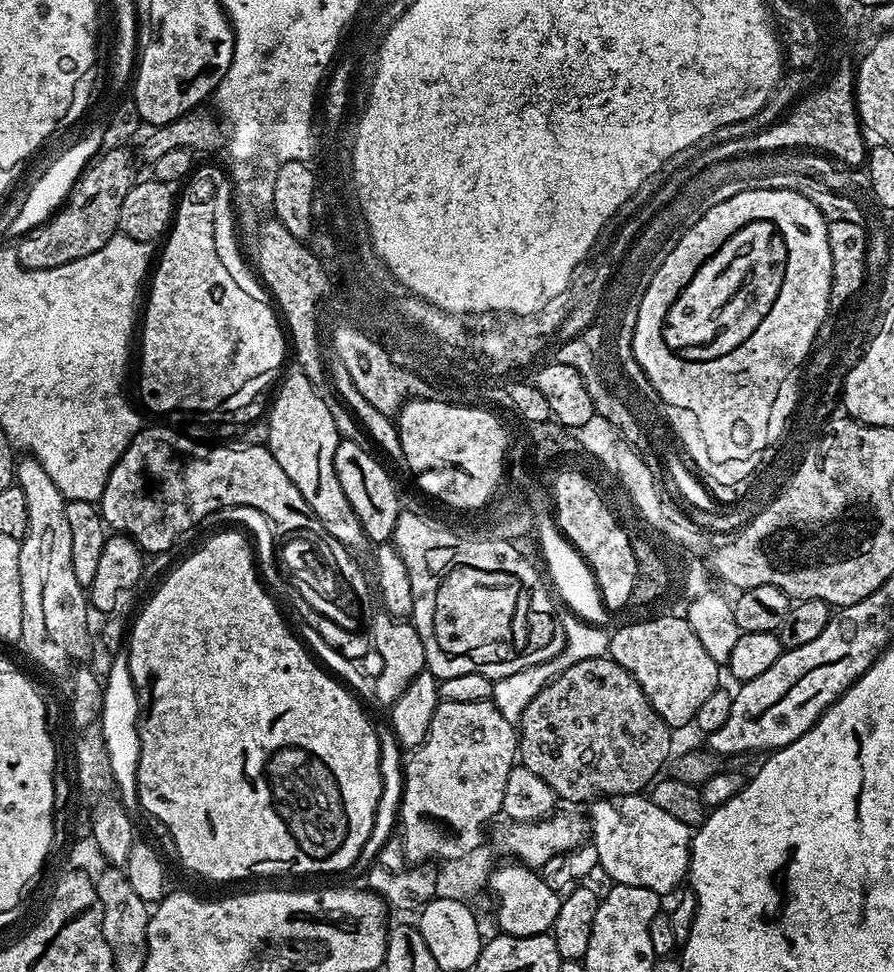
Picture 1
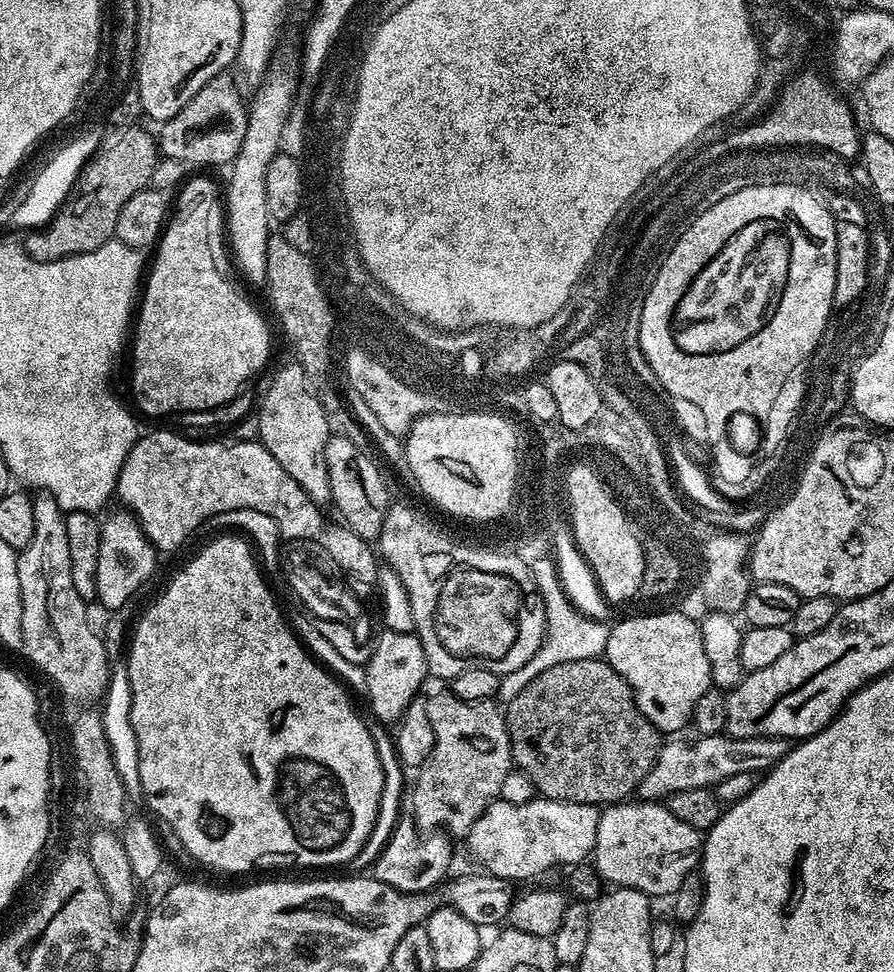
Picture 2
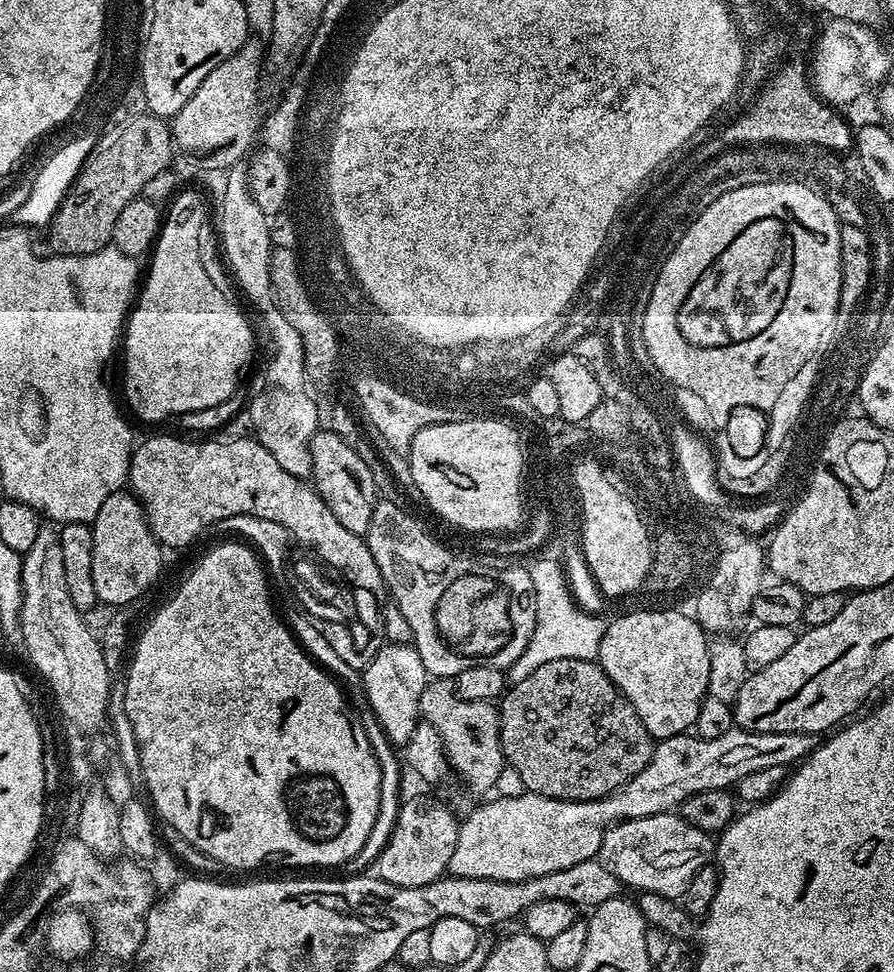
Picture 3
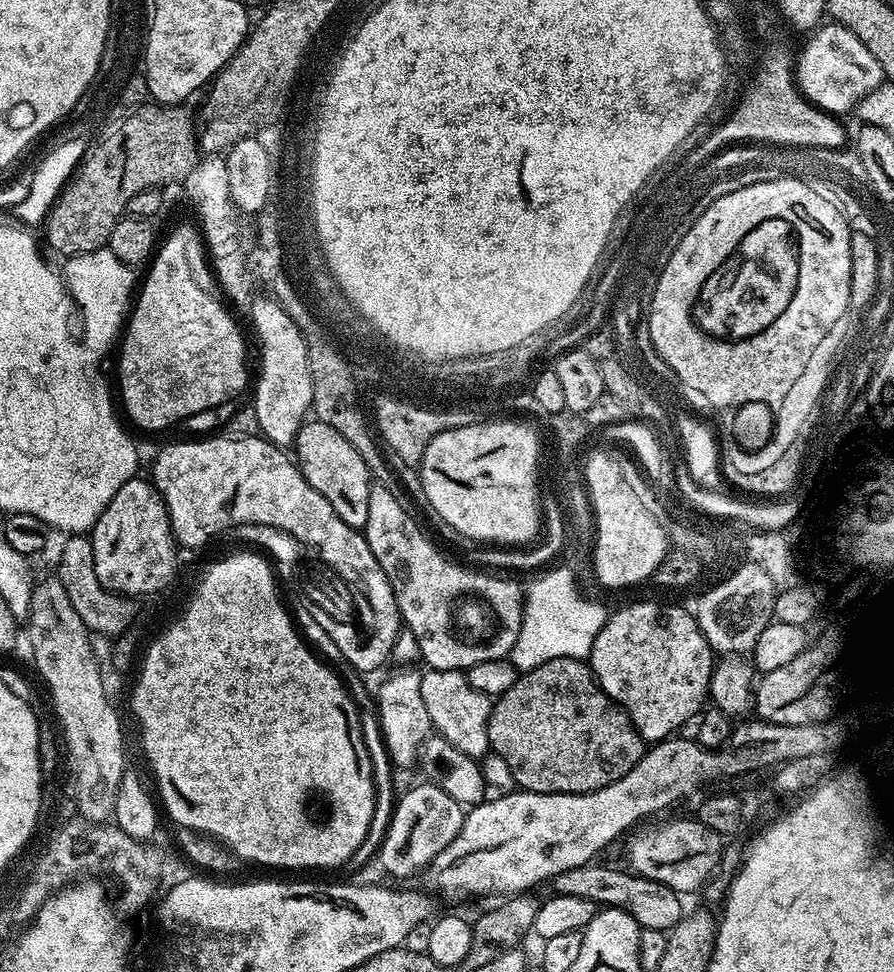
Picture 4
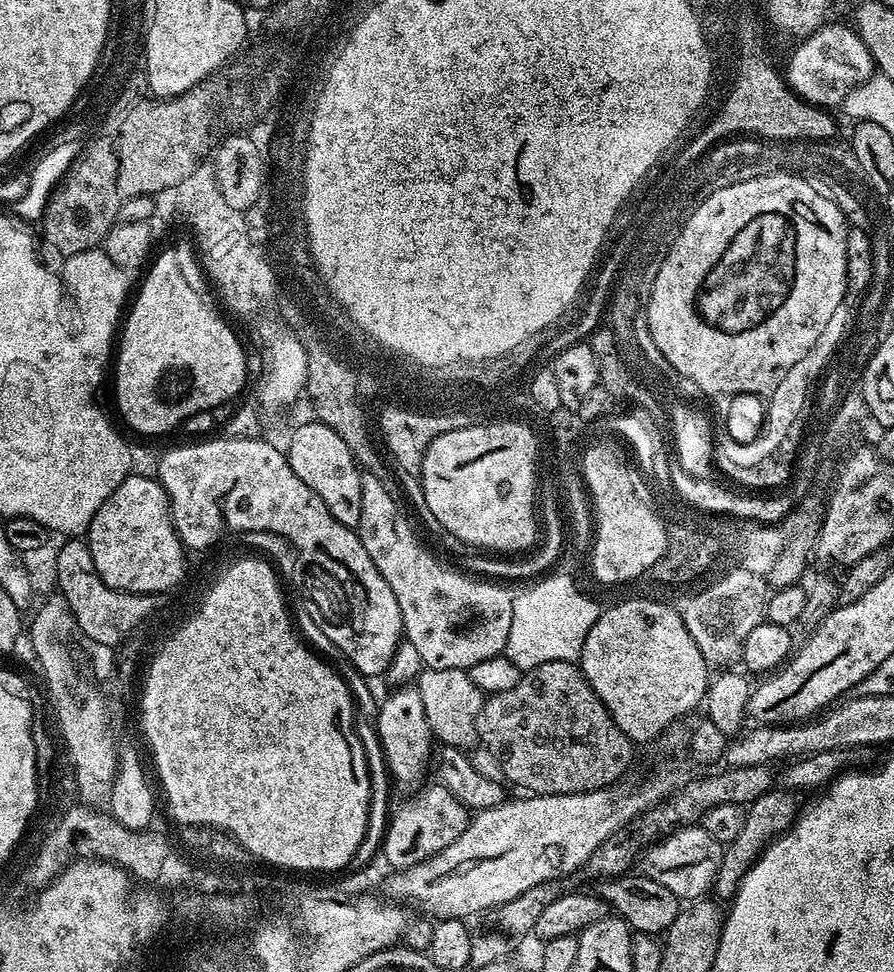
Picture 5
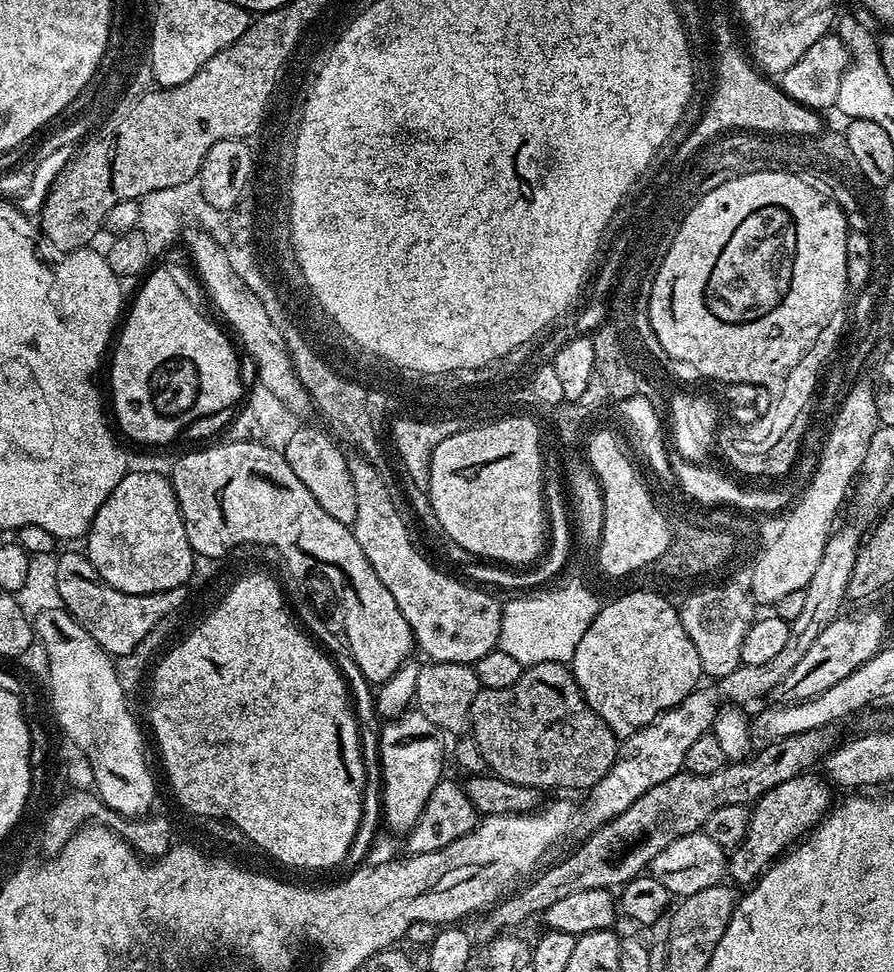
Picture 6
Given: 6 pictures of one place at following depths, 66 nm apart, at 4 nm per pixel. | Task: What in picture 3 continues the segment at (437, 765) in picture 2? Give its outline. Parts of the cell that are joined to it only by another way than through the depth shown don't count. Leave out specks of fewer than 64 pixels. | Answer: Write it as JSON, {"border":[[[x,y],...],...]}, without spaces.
{"border":[[[432,678],[422,690],[420,714],[438,730],[453,773],[461,776],[476,792],[495,789],[496,778],[506,765],[500,745],[500,713],[492,702],[470,702],[456,693],[453,681]]]}

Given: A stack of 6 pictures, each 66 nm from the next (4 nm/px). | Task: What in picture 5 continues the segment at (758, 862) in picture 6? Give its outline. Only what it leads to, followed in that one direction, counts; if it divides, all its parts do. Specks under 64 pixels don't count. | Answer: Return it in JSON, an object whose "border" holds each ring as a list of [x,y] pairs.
{"border":[[[773,788],[764,795],[760,795],[754,803],[750,804],[745,811],[741,833],[731,842],[725,845],[721,853],[719,872],[713,884],[713,893],[717,893],[725,900],[731,899],[736,895],[740,887],[740,880],[745,873],[752,868],[752,865],[759,859],[769,842],[791,827],[791,824],[799,815],[800,805],[795,798],[793,791],[784,788]]]}

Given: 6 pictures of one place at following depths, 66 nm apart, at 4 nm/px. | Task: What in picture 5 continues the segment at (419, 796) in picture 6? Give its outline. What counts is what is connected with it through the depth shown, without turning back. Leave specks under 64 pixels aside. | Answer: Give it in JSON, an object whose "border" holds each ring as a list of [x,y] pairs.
{"border":[[[400,686],[392,690],[381,702],[380,713],[375,713],[374,719],[391,779],[395,783],[397,780],[404,788],[415,789],[423,785],[424,772],[426,776],[434,751],[434,737],[430,730],[430,722],[426,722],[426,710],[422,710],[420,691],[414,686]]]}

